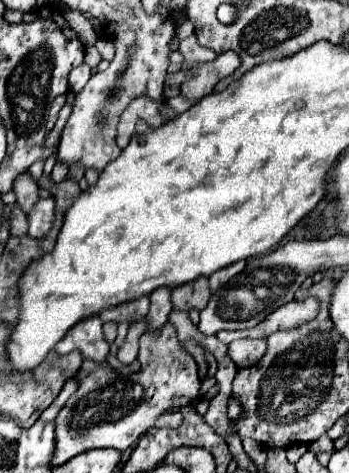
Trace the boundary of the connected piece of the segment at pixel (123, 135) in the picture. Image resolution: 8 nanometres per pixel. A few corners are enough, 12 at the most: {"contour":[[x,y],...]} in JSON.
{"contour":[[137,97],[121,113],[117,145],[127,147],[139,119],[159,127],[177,113],[167,103]]}

